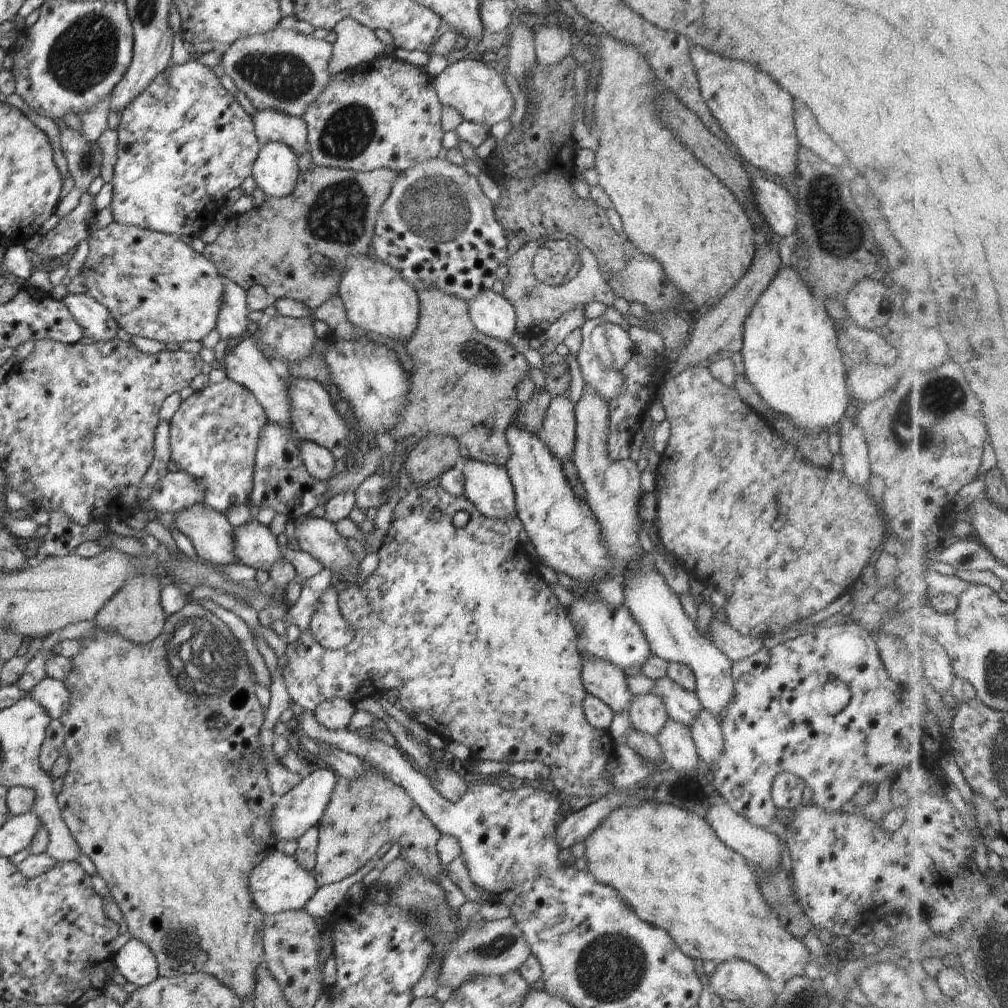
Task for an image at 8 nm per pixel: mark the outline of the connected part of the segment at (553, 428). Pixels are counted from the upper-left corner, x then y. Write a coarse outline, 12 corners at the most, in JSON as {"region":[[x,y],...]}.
{"region":[[551,397],[542,439],[560,462],[571,458],[575,408]]}

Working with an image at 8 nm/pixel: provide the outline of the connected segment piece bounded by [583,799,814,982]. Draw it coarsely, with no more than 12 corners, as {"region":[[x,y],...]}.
{"region":[[644,800],[586,870],[691,959],[814,959],[696,813]]}

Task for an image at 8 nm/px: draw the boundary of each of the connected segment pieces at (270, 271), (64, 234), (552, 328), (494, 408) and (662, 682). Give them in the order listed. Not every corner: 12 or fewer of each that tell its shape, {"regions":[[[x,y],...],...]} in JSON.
{"regions":[[[316,166],[202,256],[313,311],[368,256],[398,172]],[[90,193],[45,235],[23,245],[49,258],[70,255],[97,222]],[[574,307],[548,326],[542,356],[554,355],[573,330],[586,322]],[[418,289],[391,438],[504,467],[530,364],[461,298]],[[667,675],[651,693],[663,700],[670,719],[688,728],[702,708],[696,692]]]}

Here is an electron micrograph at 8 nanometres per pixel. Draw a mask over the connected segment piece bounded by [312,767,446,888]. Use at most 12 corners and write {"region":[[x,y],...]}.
{"region":[[370,767],[338,776],[318,828],[318,888],[386,842],[435,883],[441,832]]}

